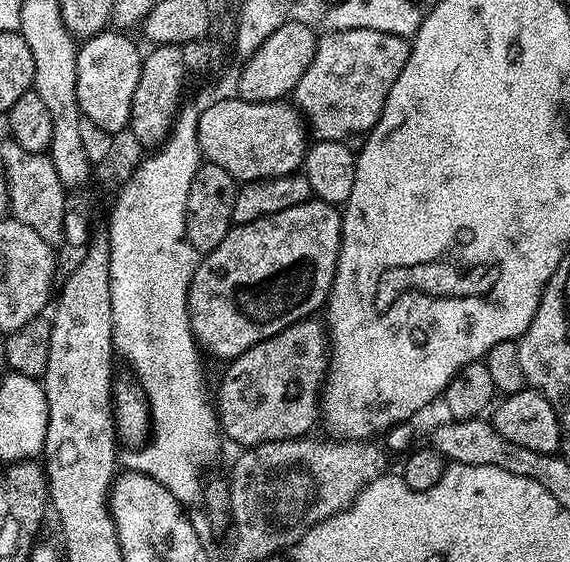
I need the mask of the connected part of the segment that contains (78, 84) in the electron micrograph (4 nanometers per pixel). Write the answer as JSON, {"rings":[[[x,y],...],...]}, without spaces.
{"rings":[[[106,31],[80,42],[77,50],[75,91],[77,92],[77,102],[81,108],[81,115],[84,120],[95,123],[95,127],[103,127],[103,131],[114,135],[120,134],[120,129],[122,131],[128,130],[129,116],[131,115],[131,99],[135,95],[135,87],[139,83],[142,56],[142,50],[137,50],[136,43],[129,38],[129,35],[121,31]]]}

